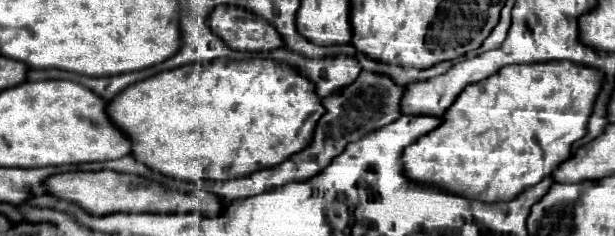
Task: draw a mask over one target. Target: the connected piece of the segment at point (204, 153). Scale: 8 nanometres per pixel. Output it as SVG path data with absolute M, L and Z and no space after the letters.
M216 59L212 63L206 65L184 65L180 69L170 69L170 71L162 71L152 75L150 79L144 79L140 83L130 85L128 89L124 89L122 93L118 93L106 107L106 113L110 117L110 121L132 141L132 157L140 163L144 163L146 167L150 167L152 171L172 177L172 179L180 179L180 181L192 181L192 183L204 183L204 181L228 181L228 179L240 179L246 175L252 175L254 171L260 169L268 169L272 165L278 165L280 161L288 159L292 153L298 153L298 149L302 149L304 145L308 145L308 137L312 137L312 129L316 127L316 121L320 119L320 115L324 113L324 107L320 103L320 97L314 93L314 85L304 79L300 73L296 73L292 67L284 65L284 63L276 63L276 61L268 61L268 59L242 59L242 61L234 61L234 59Z

